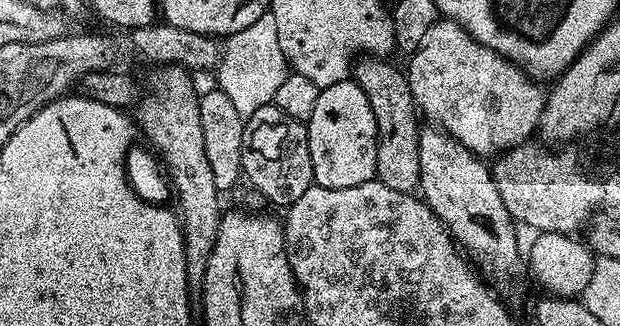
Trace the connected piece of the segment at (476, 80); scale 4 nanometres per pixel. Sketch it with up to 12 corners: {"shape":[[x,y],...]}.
{"shape":[[436,20],[405,75],[476,156],[536,135],[544,90]]}

